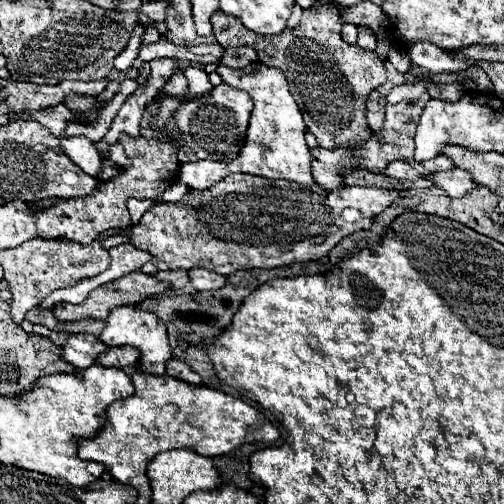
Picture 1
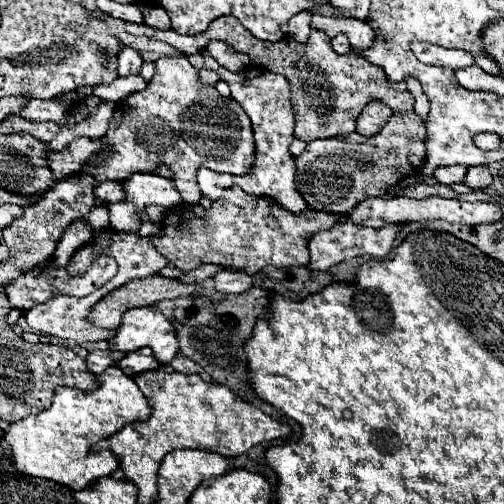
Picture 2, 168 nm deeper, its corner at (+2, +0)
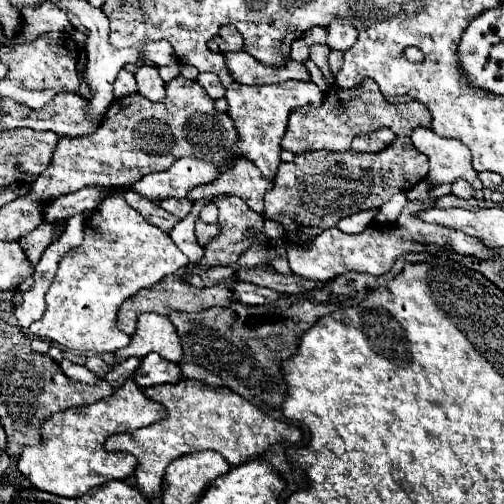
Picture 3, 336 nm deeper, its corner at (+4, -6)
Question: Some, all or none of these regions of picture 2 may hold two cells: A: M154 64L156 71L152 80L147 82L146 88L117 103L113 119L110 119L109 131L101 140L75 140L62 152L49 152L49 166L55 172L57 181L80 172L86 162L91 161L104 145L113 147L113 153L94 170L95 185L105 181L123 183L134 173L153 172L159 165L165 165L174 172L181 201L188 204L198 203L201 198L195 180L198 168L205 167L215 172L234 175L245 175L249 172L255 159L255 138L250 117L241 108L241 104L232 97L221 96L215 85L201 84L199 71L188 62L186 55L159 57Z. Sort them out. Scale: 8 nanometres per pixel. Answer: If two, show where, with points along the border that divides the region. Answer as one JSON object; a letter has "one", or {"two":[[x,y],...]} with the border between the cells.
{"A":"one"}

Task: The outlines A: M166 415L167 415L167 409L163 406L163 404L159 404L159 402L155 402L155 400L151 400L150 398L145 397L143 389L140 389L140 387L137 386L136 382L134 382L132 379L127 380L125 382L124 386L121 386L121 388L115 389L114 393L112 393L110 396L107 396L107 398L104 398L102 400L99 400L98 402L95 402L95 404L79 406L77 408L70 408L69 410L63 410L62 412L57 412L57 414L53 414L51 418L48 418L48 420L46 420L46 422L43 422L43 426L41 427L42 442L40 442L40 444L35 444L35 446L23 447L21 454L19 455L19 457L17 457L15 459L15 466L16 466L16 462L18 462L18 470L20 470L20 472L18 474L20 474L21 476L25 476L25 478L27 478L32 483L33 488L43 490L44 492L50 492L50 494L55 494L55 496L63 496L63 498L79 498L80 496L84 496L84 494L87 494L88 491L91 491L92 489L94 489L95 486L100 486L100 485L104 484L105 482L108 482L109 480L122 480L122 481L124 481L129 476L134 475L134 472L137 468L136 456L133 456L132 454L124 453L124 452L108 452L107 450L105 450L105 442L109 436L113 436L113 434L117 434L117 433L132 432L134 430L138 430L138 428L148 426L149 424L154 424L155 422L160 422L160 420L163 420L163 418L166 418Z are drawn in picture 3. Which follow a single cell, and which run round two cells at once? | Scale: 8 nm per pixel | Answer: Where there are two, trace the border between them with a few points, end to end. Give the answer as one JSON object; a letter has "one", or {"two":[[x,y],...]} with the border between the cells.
{"A":"one"}

